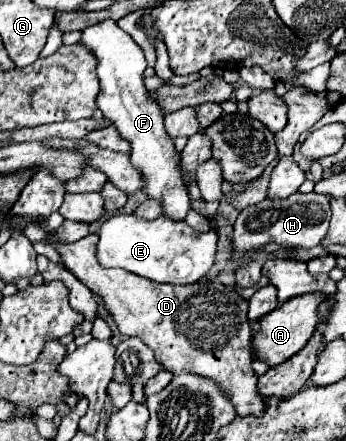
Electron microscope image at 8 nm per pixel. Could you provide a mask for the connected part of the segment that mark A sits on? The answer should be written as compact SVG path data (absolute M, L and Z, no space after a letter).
M324 294L298 296L298 298L292 298L292 300L284 302L282 306L272 310L264 318L260 318L258 320L260 330L256 330L254 336L252 336L252 354L254 354L254 358L258 358L258 360L262 360L270 366L276 366L276 364L288 360L300 348L304 348L306 342L310 340L310 334L314 332L314 328L322 322L316 316L316 308L324 298L326 298Z

